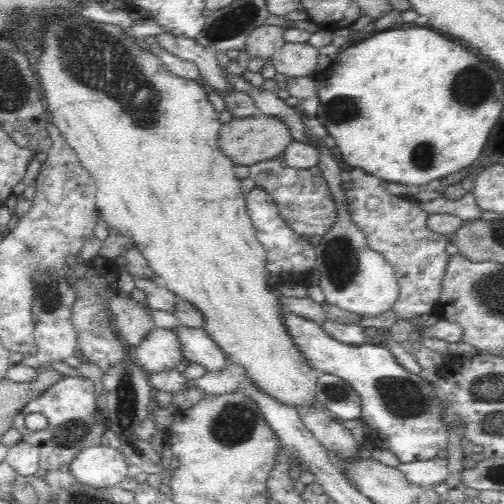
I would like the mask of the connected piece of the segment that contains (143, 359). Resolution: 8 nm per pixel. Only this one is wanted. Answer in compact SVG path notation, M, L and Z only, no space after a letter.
M158 327L135 348L135 355L146 376L176 369L185 361L174 329Z

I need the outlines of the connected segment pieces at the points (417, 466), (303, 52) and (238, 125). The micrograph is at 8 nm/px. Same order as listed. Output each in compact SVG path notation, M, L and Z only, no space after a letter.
M446 458L417 461L411 464L398 464L396 469L402 472L411 485L433 488L448 478L449 469Z
M286 43L282 50L271 58L277 72L285 74L287 78L314 76L319 50L309 43Z
M266 115L248 118L232 118L222 124L218 132L218 148L232 159L238 166L252 166L253 164L279 158L293 141L290 129L283 121Z

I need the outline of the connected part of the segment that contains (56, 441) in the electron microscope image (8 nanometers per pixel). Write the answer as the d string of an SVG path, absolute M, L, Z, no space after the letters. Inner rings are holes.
M62 375L56 384L22 408L22 412L16 416L13 428L20 434L22 441L39 451L40 463L35 476L44 479L48 472L69 466L80 450L101 444L100 439L108 430L108 419L97 406L95 387L87 377ZM29 414L46 417L48 426L35 432L29 430L25 424Z

